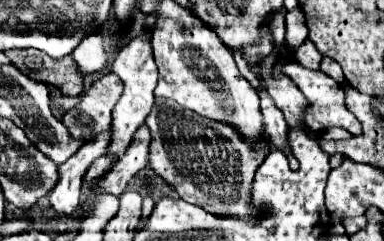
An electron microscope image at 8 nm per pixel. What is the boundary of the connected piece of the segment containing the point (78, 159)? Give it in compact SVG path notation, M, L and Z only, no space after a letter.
M107 133L95 135L89 143L85 143L71 159L57 165L59 179L55 191L49 193L49 203L57 215L73 215L81 207L81 189L83 189L83 173L91 165L91 161L107 151Z

